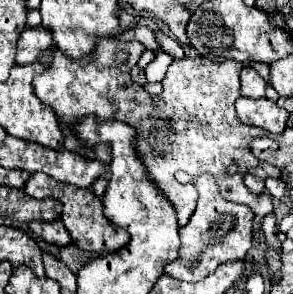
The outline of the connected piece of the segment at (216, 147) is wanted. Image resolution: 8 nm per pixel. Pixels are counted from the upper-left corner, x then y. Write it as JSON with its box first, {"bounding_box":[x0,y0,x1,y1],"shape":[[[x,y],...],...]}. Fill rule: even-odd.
{"bounding_box":[32,39,272,225],"shape":[[[100,39],[92,57],[90,59],[80,59],[80,61],[72,61],[68,59],[62,51],[58,49],[48,49],[44,55],[40,55],[40,61],[48,67],[42,75],[34,77],[32,85],[34,85],[34,93],[36,97],[48,105],[62,121],[62,125],[66,125],[70,131],[74,131],[74,127],[78,125],[78,121],[82,121],[88,115],[94,115],[98,121],[126,121],[128,125],[134,127],[136,131],[136,139],[134,139],[134,149],[140,157],[140,161],[146,165],[148,177],[154,179],[154,185],[158,185],[158,189],[162,189],[162,195],[174,203],[174,209],[178,213],[178,225],[186,225],[190,215],[194,213],[196,207],[196,199],[198,193],[194,189],[192,183],[180,183],[176,179],[178,171],[184,173],[212,173],[218,181],[218,185],[222,185],[222,197],[234,201],[234,203],[242,203],[248,205],[256,217],[264,217],[266,213],[272,211],[272,199],[270,197],[254,197],[248,187],[244,185],[244,173],[248,167],[272,167],[268,163],[260,163],[252,153],[250,153],[250,141],[254,137],[262,137],[266,135],[264,129],[258,127],[250,127],[250,125],[242,125],[242,121],[238,121],[236,113],[234,113],[234,101],[240,97],[240,69],[244,67],[240,61],[210,61],[206,57],[184,57],[180,61],[174,61],[174,65],[170,67],[170,75],[166,75],[164,79],[164,89],[160,95],[150,95],[148,91],[144,91],[144,87],[140,87],[138,83],[134,83],[130,79],[130,69],[138,63],[140,55],[144,53],[144,45],[136,39],[132,41],[120,41],[120,39]],[[236,165],[238,173],[232,177],[224,177],[224,169]]]}

